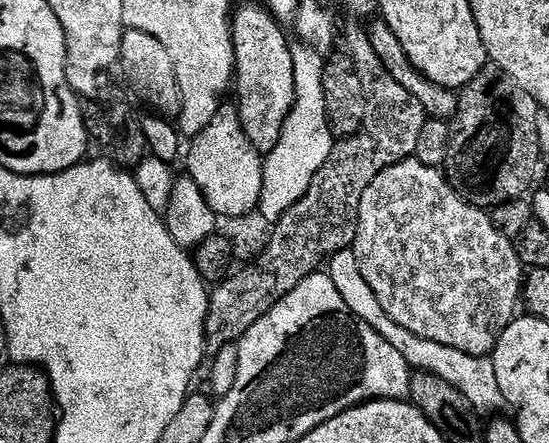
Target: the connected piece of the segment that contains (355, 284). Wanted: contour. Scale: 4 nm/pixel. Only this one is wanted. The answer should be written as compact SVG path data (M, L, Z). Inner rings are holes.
M344 249L331 257L327 263L327 272L329 278L335 283L335 289L339 291L339 295L343 296L345 304L352 313L382 335L383 339L386 339L387 343L391 344L399 355L402 355L412 370L435 374L447 383L451 383L478 411L487 413L493 410L497 411L493 413L503 413L508 410L509 406L503 396L503 391L500 390L492 358L468 355L465 351L434 343L415 335L405 327L399 327L380 306L379 299L371 291L371 287L367 286L367 281L363 279L362 272L359 271L358 260L355 259L352 250Z

